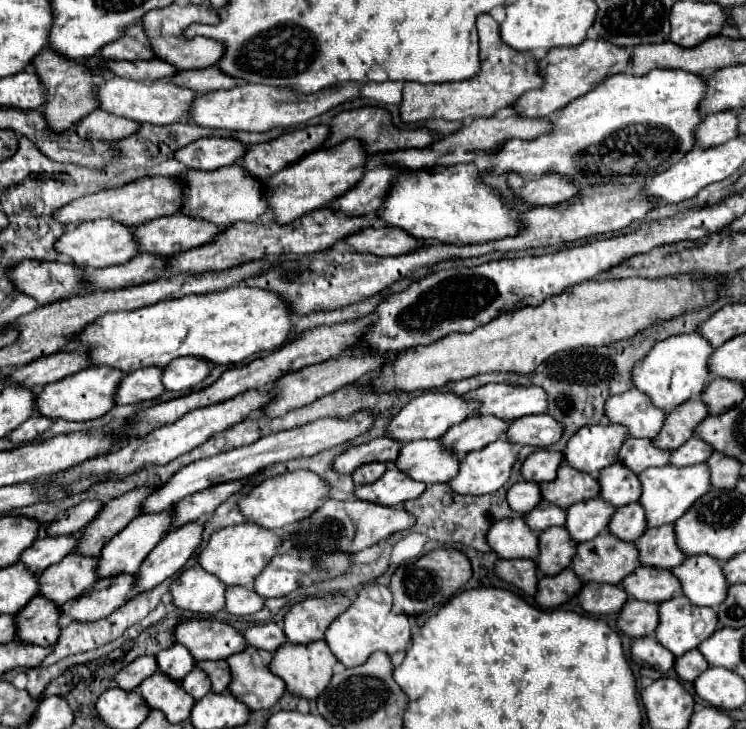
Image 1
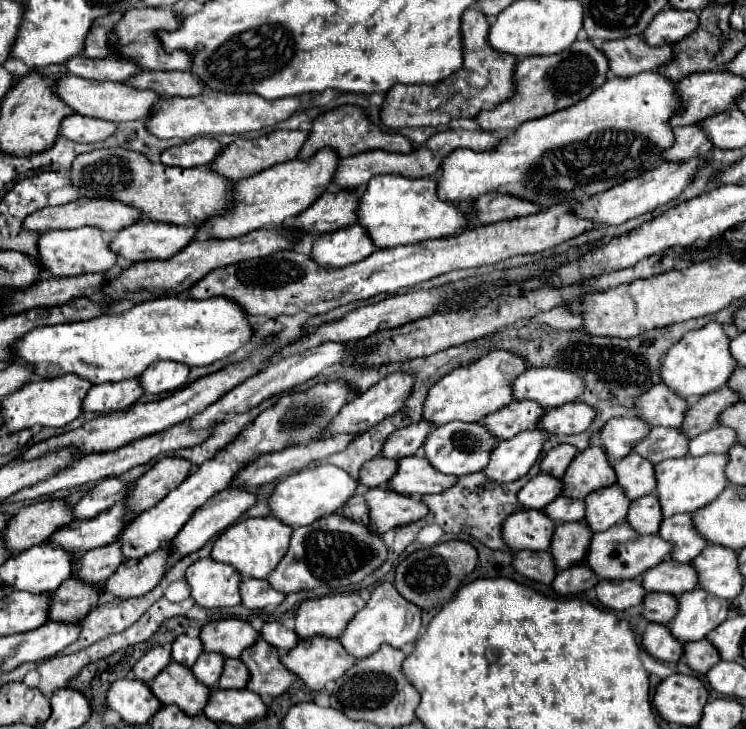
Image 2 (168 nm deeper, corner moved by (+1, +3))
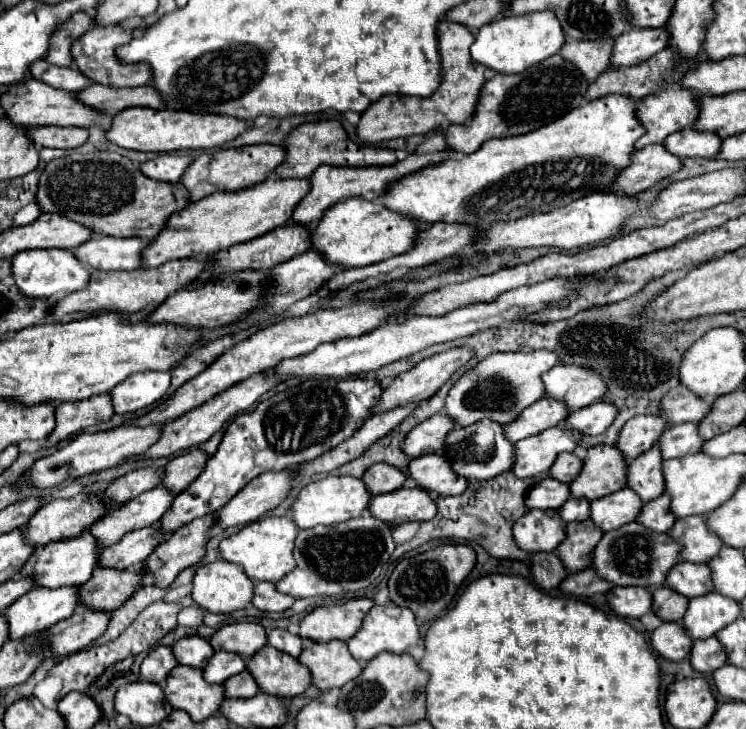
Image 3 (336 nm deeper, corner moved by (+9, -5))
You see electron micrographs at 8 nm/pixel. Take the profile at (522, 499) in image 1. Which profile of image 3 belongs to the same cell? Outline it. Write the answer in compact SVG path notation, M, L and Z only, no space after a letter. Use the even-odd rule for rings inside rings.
M547 477L533 485L529 495L525 497L525 505L527 505L527 509L545 509L547 511L547 509L561 507L561 503L565 503L569 497L571 497L569 485Z

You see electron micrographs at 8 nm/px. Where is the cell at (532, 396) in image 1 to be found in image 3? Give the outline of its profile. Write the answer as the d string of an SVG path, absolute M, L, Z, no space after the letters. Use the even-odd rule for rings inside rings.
M557 365L541 375L545 397L565 403L569 411L583 409L599 401L605 393L605 381L591 369Z

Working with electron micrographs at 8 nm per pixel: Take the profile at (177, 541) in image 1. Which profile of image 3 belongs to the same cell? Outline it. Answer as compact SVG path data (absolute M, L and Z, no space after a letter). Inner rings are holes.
M291 469L279 473L263 473L249 481L223 509L215 513L215 527L229 529L257 521L263 513L275 509L287 497L291 481Z

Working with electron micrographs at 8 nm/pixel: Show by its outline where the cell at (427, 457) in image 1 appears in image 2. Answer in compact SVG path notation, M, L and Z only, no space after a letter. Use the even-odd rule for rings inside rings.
M447 423L431 431L421 449L425 457L433 463L433 467L437 467L441 473L463 477L483 471L489 465L489 455L495 445L497 441L493 439L493 435L489 435L489 431L485 431L485 427L481 427L479 423Z

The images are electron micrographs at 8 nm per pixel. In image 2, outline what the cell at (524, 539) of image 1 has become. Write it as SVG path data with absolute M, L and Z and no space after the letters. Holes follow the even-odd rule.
M537 509L517 511L503 523L503 539L515 551L547 551L551 547L553 531L555 523L545 519L545 511Z

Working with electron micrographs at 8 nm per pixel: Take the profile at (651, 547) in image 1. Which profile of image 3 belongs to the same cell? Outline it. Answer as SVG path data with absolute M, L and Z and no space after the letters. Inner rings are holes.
M705 515L679 519L667 535L675 537L675 539L679 539L679 535L681 535L681 539L679 539L679 543L681 543L681 553L679 553L681 561L707 563L723 547L723 543L717 541L717 535L713 535L707 529Z

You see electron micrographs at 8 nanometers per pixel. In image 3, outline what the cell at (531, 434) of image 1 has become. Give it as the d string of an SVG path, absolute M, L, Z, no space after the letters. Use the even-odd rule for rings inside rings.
M595 401L589 407L571 411L563 421L565 429L577 431L581 435L599 435L603 433L615 419L617 409L605 401Z

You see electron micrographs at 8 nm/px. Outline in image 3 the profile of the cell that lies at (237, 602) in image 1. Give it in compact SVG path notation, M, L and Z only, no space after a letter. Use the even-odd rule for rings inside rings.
M263 581L263 583L255 583L251 605L267 613L283 613L293 605L293 601L295 599L291 595L281 595L273 583Z

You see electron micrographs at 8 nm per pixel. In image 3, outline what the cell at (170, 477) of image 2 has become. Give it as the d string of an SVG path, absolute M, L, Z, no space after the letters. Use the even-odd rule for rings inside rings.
M189 451L185 455L179 455L179 457L171 459L167 463L163 475L161 475L161 485L167 491L171 491L173 495L181 493L185 487L189 487L189 483L193 479L199 477L207 459L209 457L201 455L201 451Z

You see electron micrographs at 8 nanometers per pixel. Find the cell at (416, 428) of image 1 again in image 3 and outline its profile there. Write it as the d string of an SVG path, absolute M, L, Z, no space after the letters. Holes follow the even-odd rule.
M539 349L529 353L493 353L479 361L473 369L465 371L449 389L445 399L445 413L455 421L457 427L467 427L479 419L491 419L497 423L513 421L525 407L535 403L545 395L541 387L541 373L549 371L557 363L557 355ZM511 401L513 407L507 409L505 403Z

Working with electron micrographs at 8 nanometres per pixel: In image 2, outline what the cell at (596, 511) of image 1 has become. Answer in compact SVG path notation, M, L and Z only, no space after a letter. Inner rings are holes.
M611 485L605 487L601 491L593 491L587 499L587 523L589 527L597 533L597 531L605 531L611 525L623 523L627 519L627 511L631 501L627 499L627 495L623 493L621 485Z

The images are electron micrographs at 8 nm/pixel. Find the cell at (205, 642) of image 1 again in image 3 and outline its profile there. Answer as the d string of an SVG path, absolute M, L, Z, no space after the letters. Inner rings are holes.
M231 623L217 629L209 637L209 643L213 651L227 651L227 653L237 653L241 657L251 657L267 643L267 639L265 639L265 629L261 625Z

